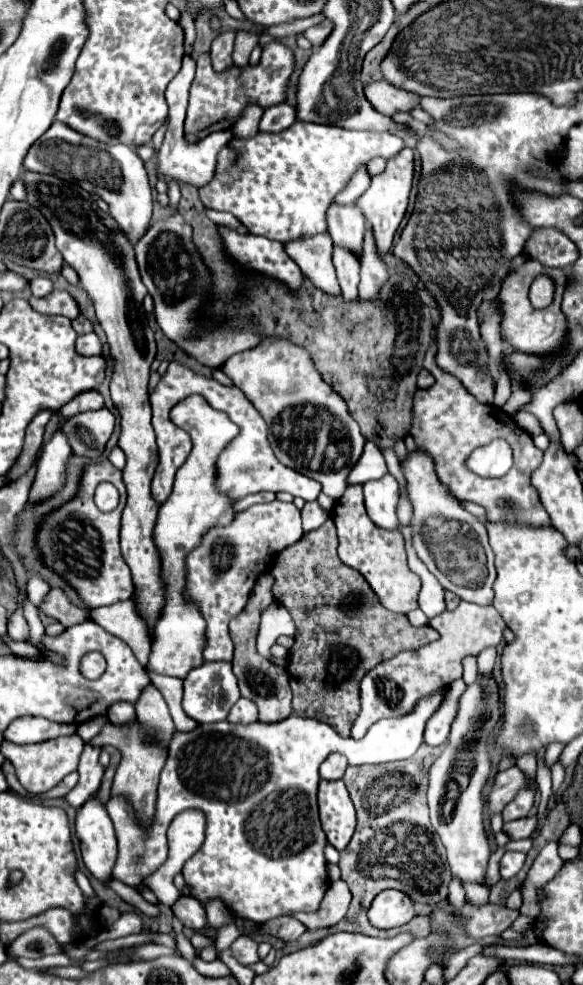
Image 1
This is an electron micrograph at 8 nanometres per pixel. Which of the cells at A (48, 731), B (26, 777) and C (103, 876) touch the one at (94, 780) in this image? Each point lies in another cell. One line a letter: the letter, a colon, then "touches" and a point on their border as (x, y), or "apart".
A: apart
B: touches (80, 757)
C: touches (86, 802)

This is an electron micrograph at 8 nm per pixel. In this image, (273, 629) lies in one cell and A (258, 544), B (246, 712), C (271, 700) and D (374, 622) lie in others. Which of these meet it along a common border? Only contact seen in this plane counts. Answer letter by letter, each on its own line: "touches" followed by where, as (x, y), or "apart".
A: apart
B: apart
C: touches (256, 638)
D: touches (288, 613)

